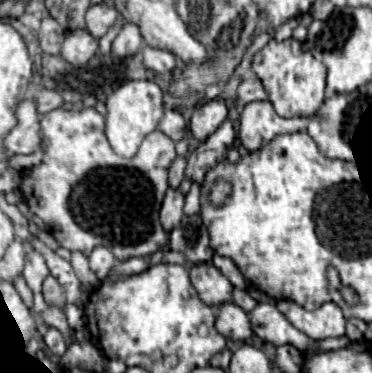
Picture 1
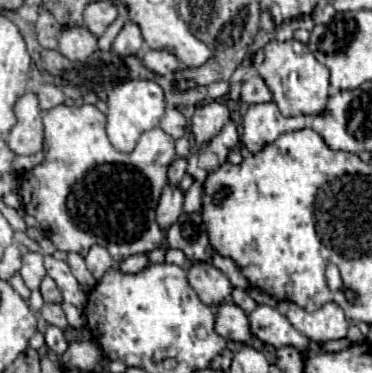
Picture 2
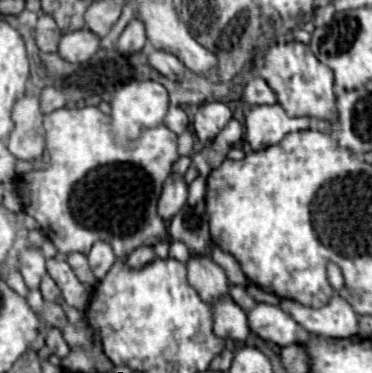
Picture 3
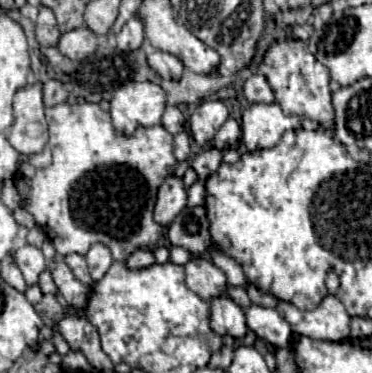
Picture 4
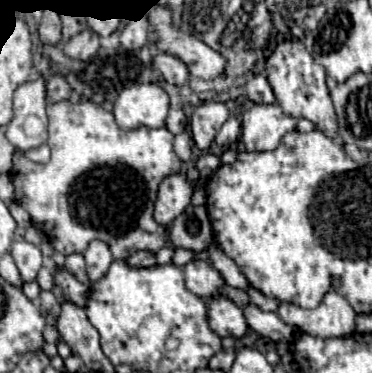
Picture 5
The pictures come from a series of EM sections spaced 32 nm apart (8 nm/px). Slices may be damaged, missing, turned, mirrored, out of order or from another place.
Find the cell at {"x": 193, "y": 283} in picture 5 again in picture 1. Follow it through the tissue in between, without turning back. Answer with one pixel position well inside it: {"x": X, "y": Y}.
{"x": 214, "y": 289}

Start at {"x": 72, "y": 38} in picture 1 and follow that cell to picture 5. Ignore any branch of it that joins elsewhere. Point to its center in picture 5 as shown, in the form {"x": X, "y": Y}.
{"x": 87, "y": 44}

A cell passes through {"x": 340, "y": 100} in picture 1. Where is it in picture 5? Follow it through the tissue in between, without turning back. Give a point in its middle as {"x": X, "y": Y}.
{"x": 368, "y": 107}

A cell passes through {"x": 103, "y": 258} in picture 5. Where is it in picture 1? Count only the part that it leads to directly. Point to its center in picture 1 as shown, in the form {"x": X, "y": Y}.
{"x": 101, "y": 261}

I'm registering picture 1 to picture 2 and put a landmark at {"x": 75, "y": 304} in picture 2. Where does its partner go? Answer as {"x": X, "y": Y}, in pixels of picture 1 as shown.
{"x": 76, "y": 304}

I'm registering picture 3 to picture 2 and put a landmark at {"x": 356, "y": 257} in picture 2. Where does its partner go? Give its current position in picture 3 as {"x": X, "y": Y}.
{"x": 355, "y": 255}

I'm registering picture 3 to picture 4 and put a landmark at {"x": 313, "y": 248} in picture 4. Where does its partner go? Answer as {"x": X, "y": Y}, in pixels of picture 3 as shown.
{"x": 311, "y": 246}

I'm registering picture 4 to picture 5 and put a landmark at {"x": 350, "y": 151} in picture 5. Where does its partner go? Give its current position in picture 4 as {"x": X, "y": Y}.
{"x": 350, "y": 150}

